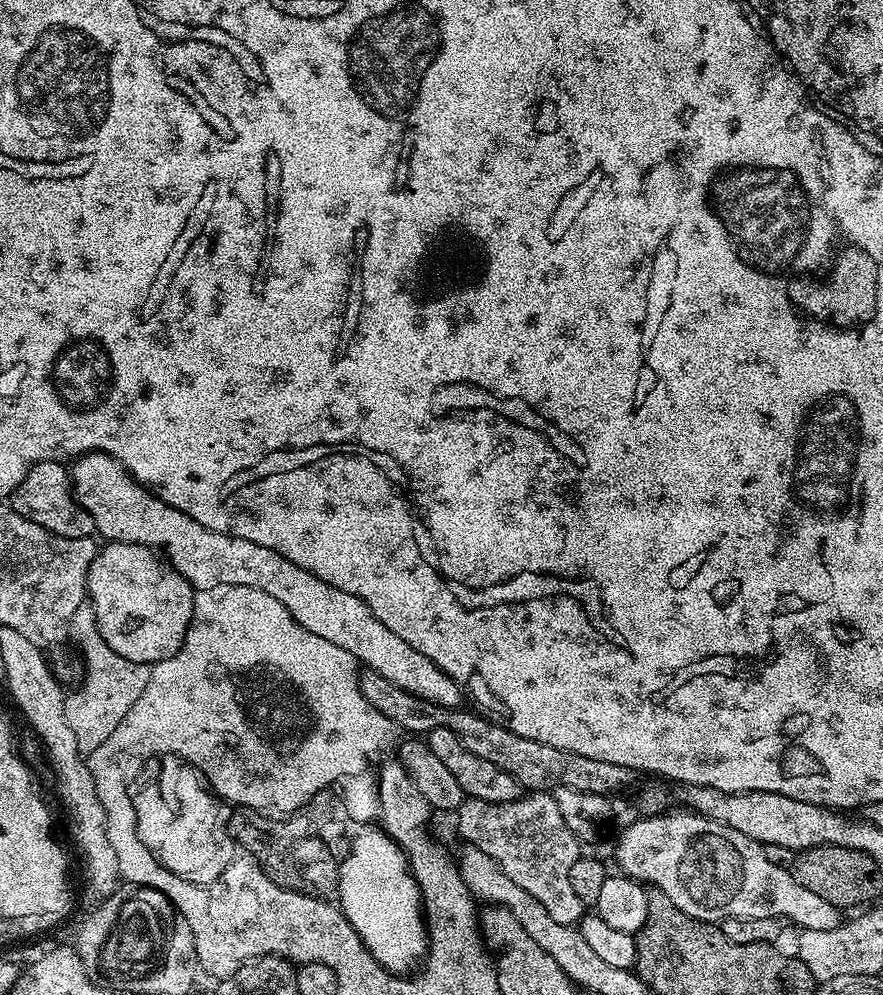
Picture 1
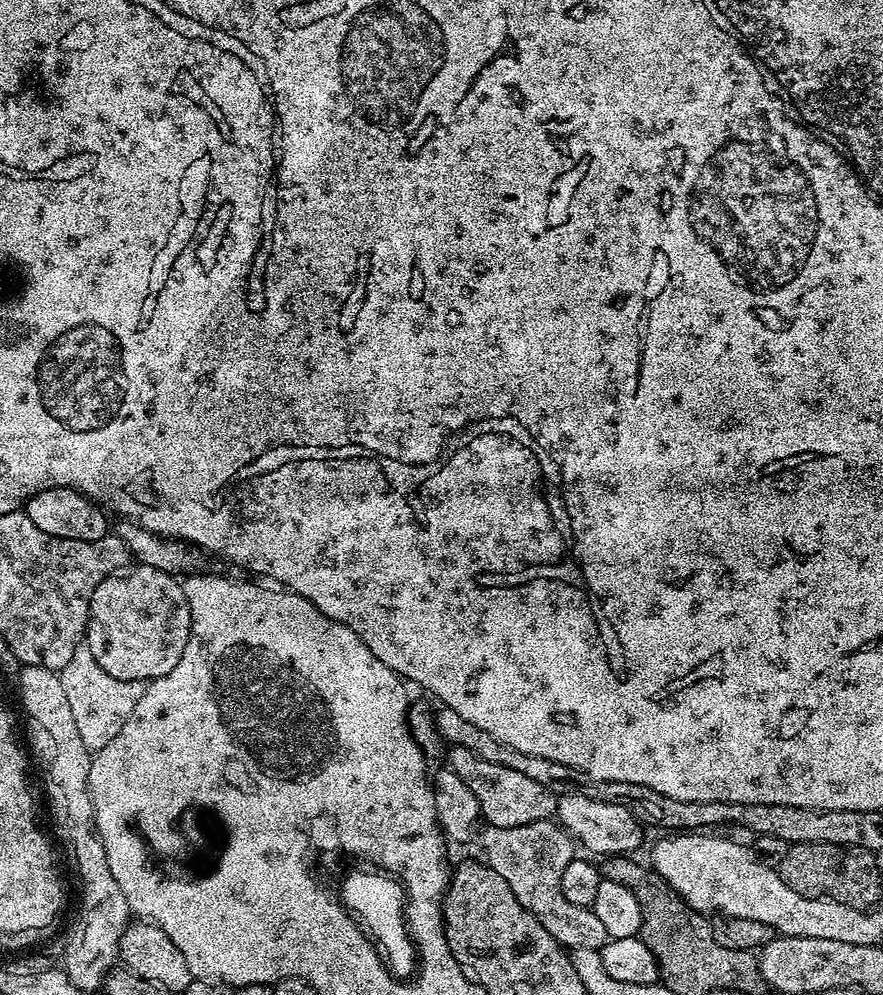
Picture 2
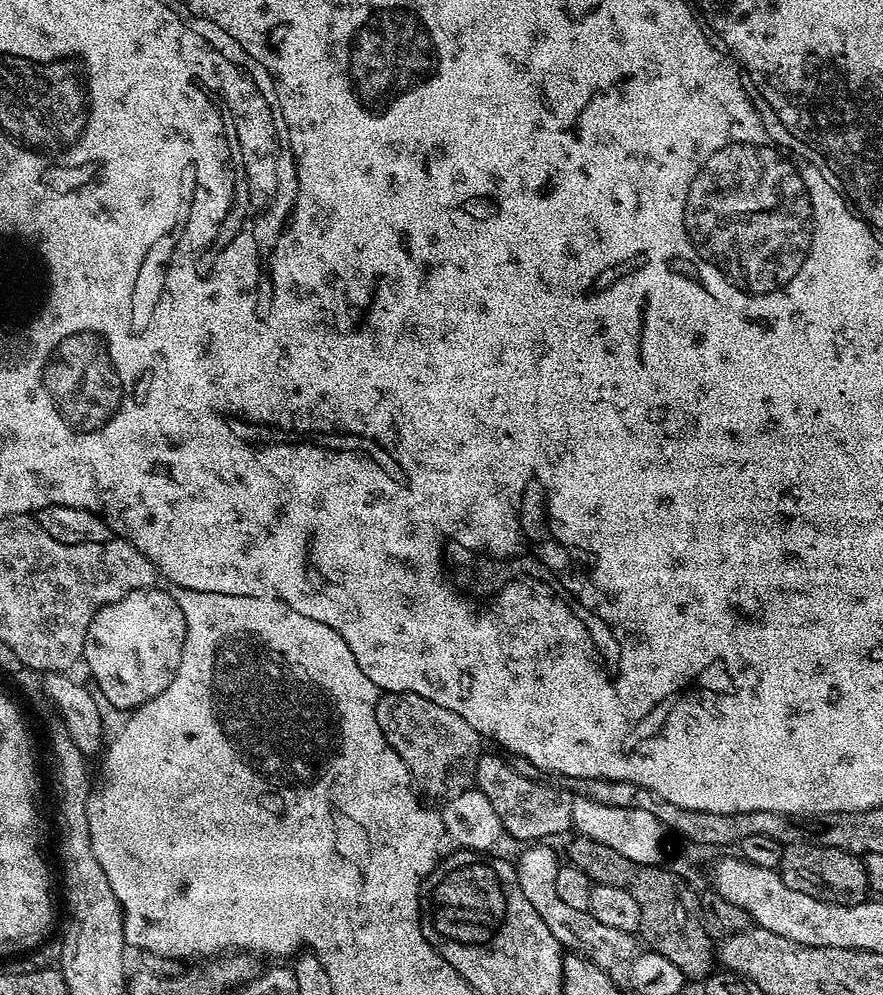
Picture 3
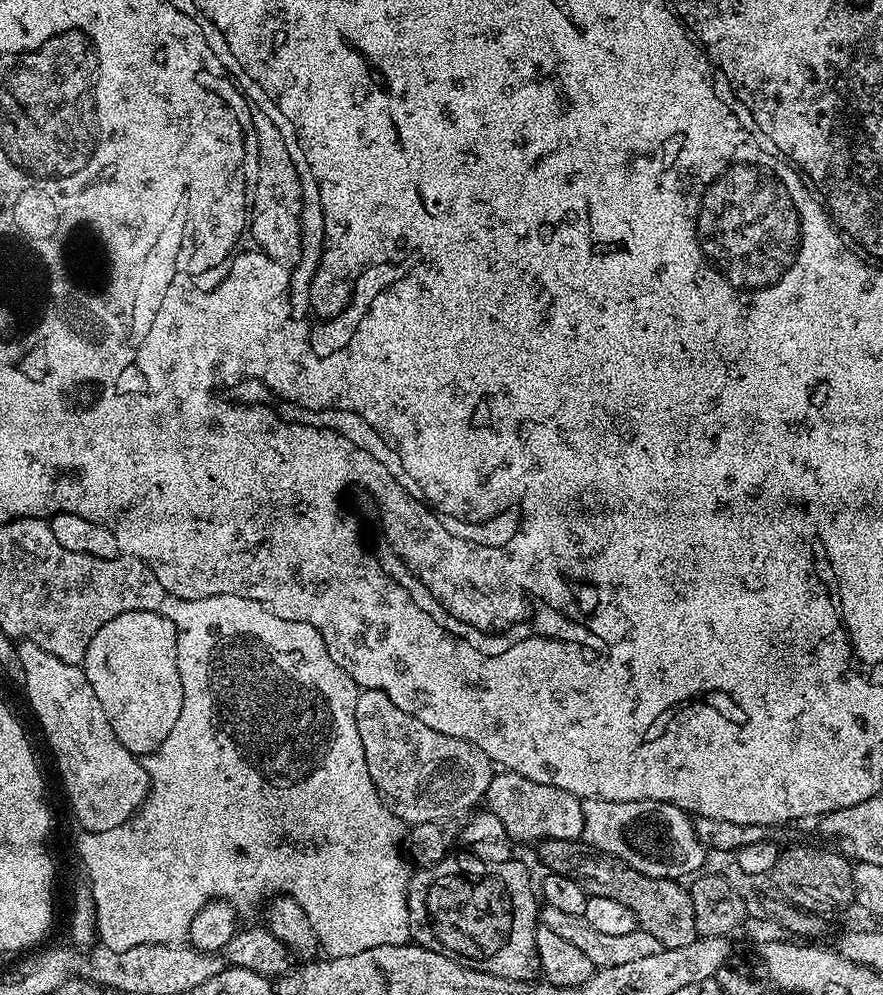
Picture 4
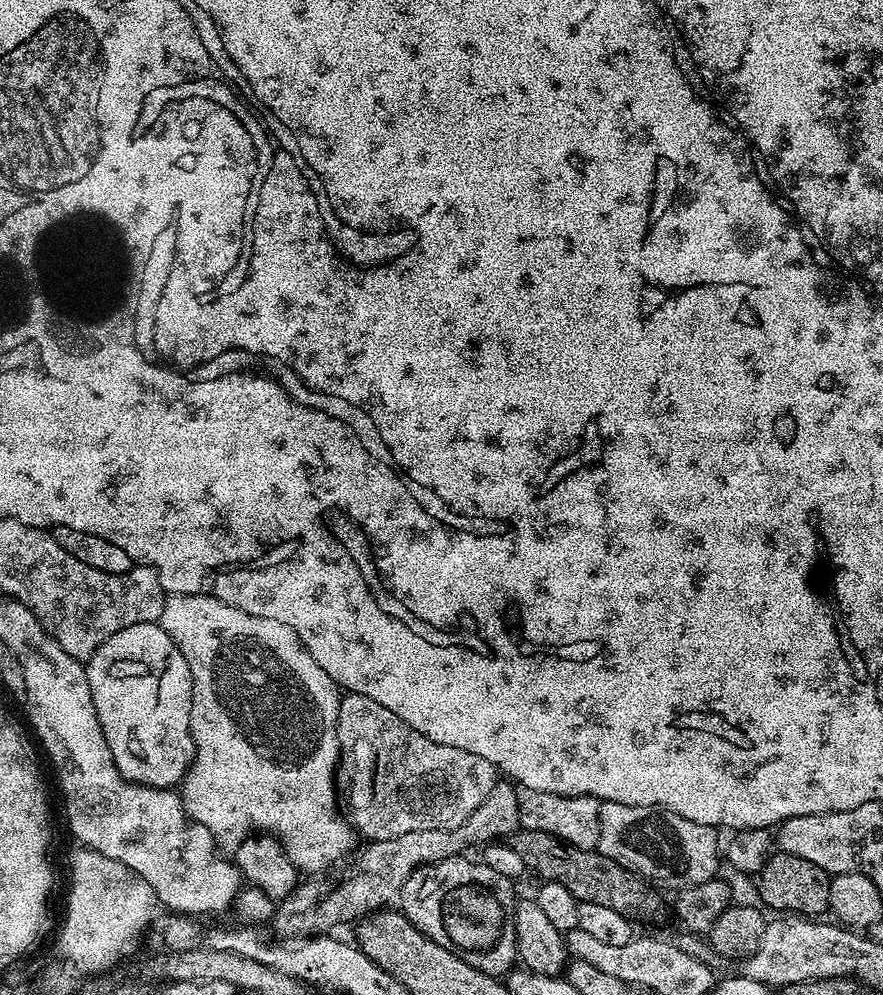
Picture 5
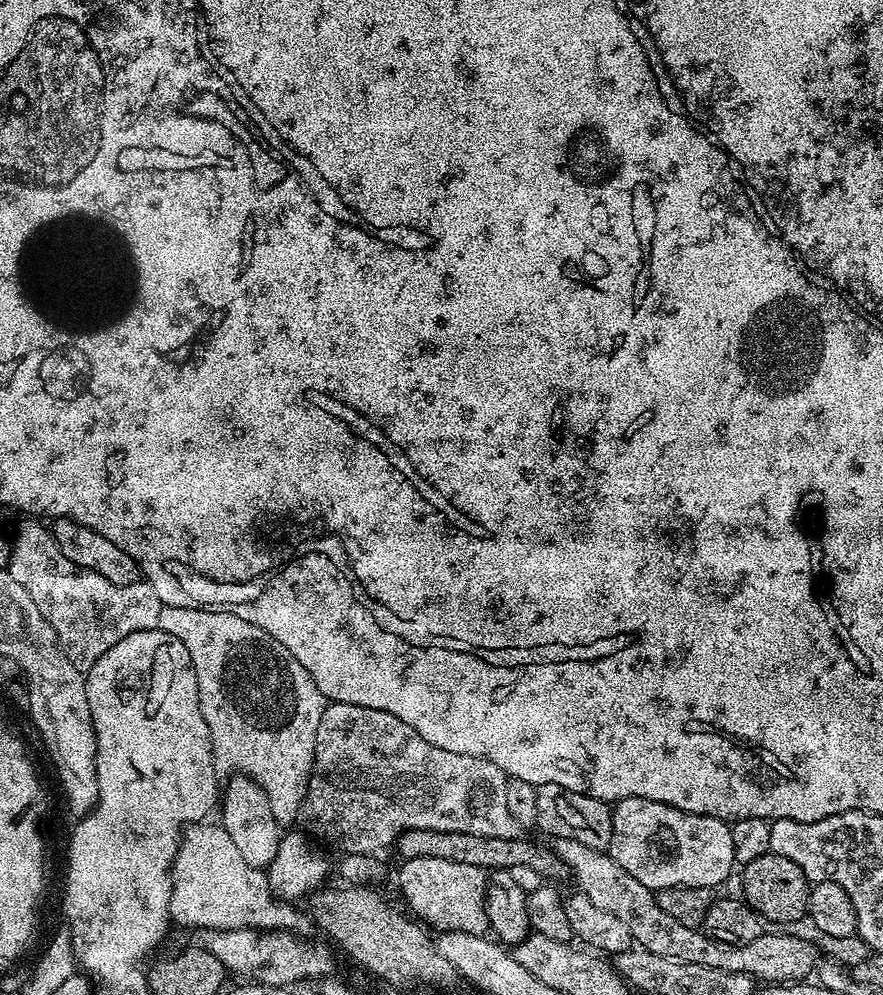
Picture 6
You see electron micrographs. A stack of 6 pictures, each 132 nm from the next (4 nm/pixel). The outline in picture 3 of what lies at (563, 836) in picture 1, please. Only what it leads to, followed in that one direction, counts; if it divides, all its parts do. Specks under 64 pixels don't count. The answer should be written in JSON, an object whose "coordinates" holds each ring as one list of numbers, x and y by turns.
{"coordinates":[[536,842,521,854,520,860,515,861,518,882,522,886,522,894,538,910,538,918,550,926,550,934,569,953,586,956,593,960,598,967,605,970,613,970,619,964,627,965,629,961,637,955,636,948,637,937,626,930,610,930,610,926,602,926,598,918,594,918,591,912,582,910,570,910,562,898,558,898,558,889,556,889,555,880,558,879,558,870,560,869,561,857,556,857,556,852,544,842]]}

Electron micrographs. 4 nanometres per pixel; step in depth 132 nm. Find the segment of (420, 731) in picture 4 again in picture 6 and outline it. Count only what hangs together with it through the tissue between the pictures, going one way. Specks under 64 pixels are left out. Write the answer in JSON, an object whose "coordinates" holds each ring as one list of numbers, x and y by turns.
{"coordinates":[[325,703,322,722,318,722,318,738,314,746,314,762,312,773,308,776,308,785,304,791,304,803,300,806,300,816,304,820,303,827,313,837,321,836,328,844,333,844,340,854,369,855,376,854,379,848,391,849,397,838,404,833,405,828,417,828,418,830,458,830,466,834,482,834,486,838,506,838,507,840,519,840,522,829,518,822,510,814,510,806,506,806,506,782,508,777,494,762,490,762,481,756,470,754,450,754,450,750,442,750,438,746,430,746,418,730,410,730,402,718,394,718,394,714,386,714,386,710,370,710,366,706,354,706,353,704]]}

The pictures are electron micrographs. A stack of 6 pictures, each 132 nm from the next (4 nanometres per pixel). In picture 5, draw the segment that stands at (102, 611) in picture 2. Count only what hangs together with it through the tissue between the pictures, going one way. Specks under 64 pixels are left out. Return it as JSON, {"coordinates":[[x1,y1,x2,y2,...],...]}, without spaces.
{"coordinates":[[159,623,126,626,126,630,118,630,118,634,106,638,106,642,102,642,102,646,98,646,98,650,94,650,94,654,86,662,86,667,94,710,98,714,102,734,106,734,106,746,110,746,110,754,114,758,116,769,124,775,125,780,130,780,133,784,144,784,148,788,171,789,173,786,179,785,188,769,192,767,192,760,196,756,196,743,192,737,192,727,190,726,192,675,190,674,190,666,186,662,186,658,182,658,182,650,178,650,174,638,170,638,170,634,166,630,162,630]]}

